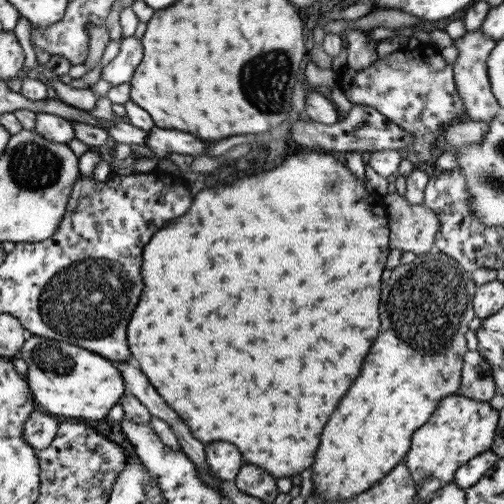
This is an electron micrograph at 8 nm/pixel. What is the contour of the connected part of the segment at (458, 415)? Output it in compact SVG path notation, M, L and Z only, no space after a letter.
M454 394L445 396L434 410L432 418L414 432L410 452L406 454L405 465L417 486L420 497L429 498L454 480L454 472L470 459L490 451L494 444L499 421L499 411L489 402L470 400Z

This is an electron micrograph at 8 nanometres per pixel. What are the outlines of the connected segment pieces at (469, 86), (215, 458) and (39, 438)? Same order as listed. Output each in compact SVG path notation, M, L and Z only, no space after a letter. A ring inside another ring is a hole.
M480 29L465 33L462 37L453 40L458 49L458 56L453 65L453 77L458 94L462 97L468 116L473 121L489 123L497 116L501 106L491 91L491 84L487 73L487 58L494 48L495 40Z
M214 442L206 444L207 463L214 476L225 481L234 481L242 468L242 456L234 444Z
M37 409L24 423L24 438L36 450L44 450L54 440L59 427L56 416Z

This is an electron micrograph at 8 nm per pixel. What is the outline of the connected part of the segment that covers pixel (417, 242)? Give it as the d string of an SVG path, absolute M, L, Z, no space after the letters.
M389 193L384 198L390 232L390 248L422 255L434 246L440 221L434 211L422 205L410 204L398 193Z

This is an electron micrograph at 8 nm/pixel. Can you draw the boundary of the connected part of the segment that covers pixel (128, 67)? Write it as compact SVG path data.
M134 35L124 37L119 42L119 53L106 67L102 67L101 79L113 87L129 82L142 59L142 41Z

